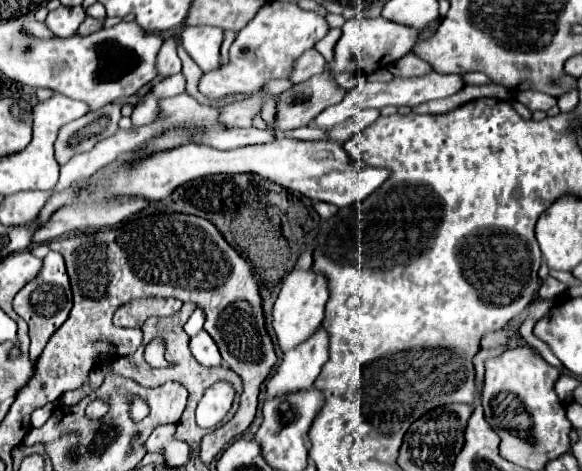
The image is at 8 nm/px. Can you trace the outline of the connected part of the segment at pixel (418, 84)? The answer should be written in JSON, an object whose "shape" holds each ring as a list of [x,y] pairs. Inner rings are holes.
{"shape":[[[428,72],[424,76],[414,76],[414,78],[394,78],[390,82],[362,82],[354,90],[346,92],[342,102],[338,102],[334,106],[328,106],[324,112],[320,112],[312,124],[318,126],[318,128],[328,130],[328,128],[332,128],[336,124],[346,122],[356,112],[366,110],[366,108],[378,108],[380,110],[384,106],[396,106],[396,108],[398,106],[418,106],[422,102],[430,102],[430,100],[436,100],[436,98],[452,96],[460,88],[464,88],[462,76],[442,76],[442,74],[436,74],[436,72]]]}

